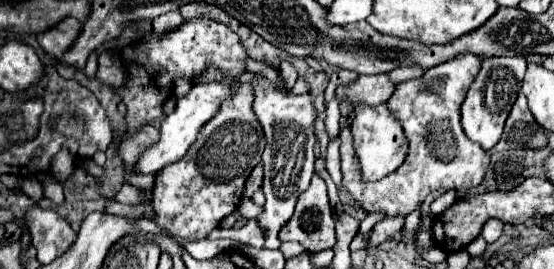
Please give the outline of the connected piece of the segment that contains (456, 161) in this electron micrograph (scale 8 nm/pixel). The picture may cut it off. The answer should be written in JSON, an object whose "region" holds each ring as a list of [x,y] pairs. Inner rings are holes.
{"region":[[[462,54],[426,70],[426,74],[418,80],[398,84],[396,92],[388,100],[388,106],[392,114],[402,122],[410,140],[410,150],[404,164],[394,174],[388,174],[378,182],[362,181],[351,130],[346,128],[340,132],[344,186],[366,212],[386,210],[388,216],[406,216],[416,210],[430,192],[438,188],[476,188],[482,182],[490,158],[476,142],[470,142],[464,136],[460,126],[460,104],[468,92],[468,86],[480,72],[480,64],[480,56]]]}

